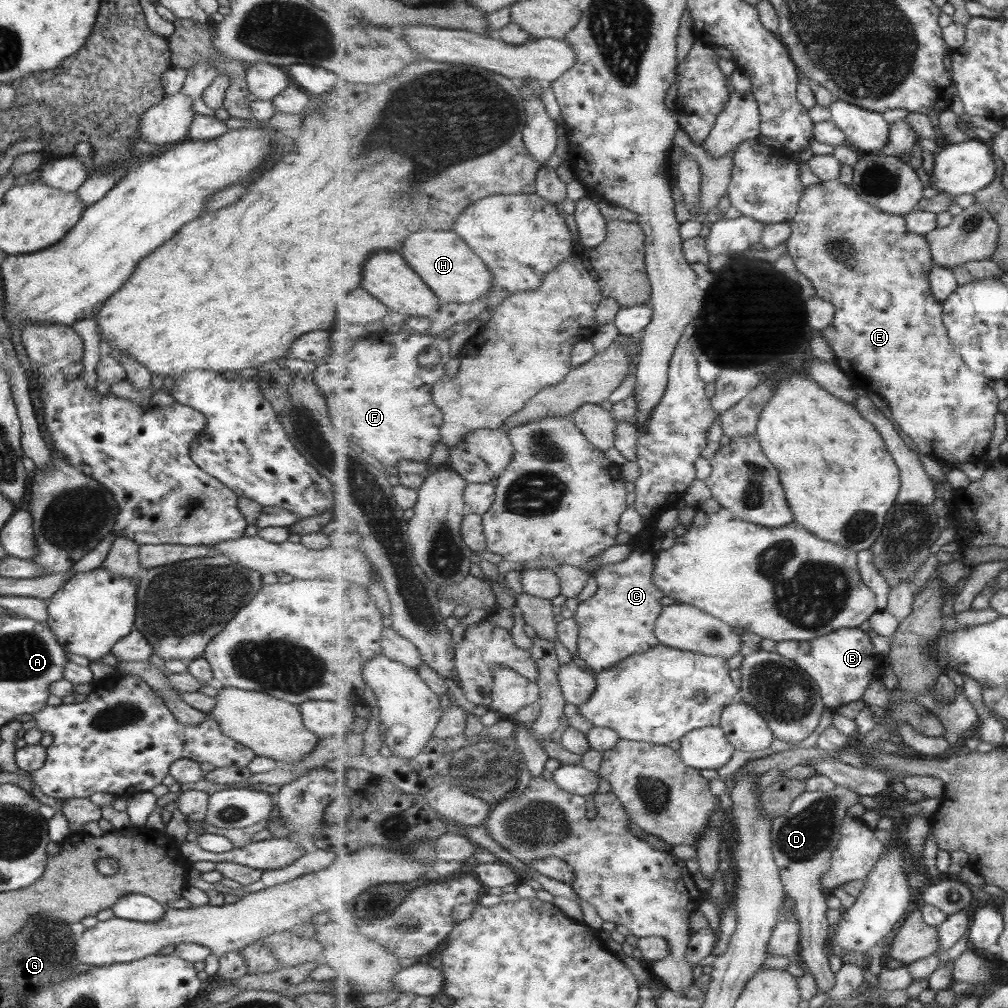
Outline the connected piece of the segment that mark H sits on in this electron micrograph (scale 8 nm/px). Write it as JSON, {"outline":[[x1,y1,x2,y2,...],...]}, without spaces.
{"outline":[[422,230,410,234,401,253,441,300,470,303,495,288,494,275,483,259,454,230]]}

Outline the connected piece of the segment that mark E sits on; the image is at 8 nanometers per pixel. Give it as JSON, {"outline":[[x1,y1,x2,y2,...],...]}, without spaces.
{"outline":[[837,179,822,181,806,187,797,214,789,223,792,235,786,242,788,254,795,261,798,270,811,281,816,294,833,303,836,308,834,321,820,331,820,335,827,340,830,348,834,351,835,362,845,371,854,386,861,387,873,395,885,407,898,428,901,428,915,442,921,452,952,465,964,462,975,464,981,462,987,454,987,446,989,446,993,432,995,432,995,414,999,412,999,398,997,398,997,392,989,386,990,378,987,378,987,375,979,374,978,371,971,370,962,355,955,350,943,320,943,303,938,301,931,289,930,274,935,262,930,241,926,235,910,231,906,217,887,214,880,208,871,206,871,203,863,200,852,186,842,184]]}

